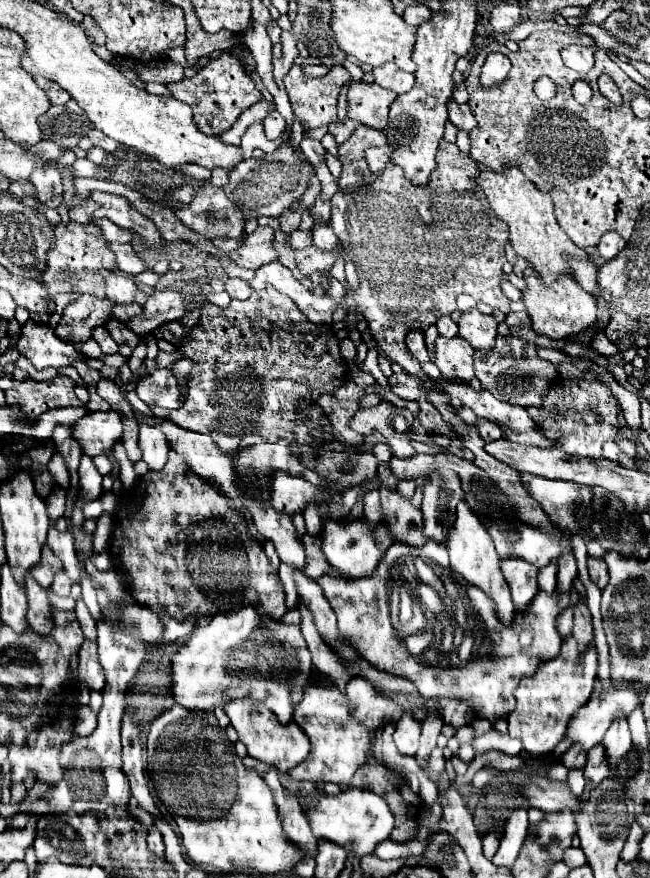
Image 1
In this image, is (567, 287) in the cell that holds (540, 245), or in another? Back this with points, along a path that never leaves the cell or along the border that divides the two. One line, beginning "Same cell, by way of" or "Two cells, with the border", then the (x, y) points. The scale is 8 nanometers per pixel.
Two cells, with the border (531, 268), (536, 270), (546, 283), (553, 283), (557, 276), (561, 274), (570, 275)

